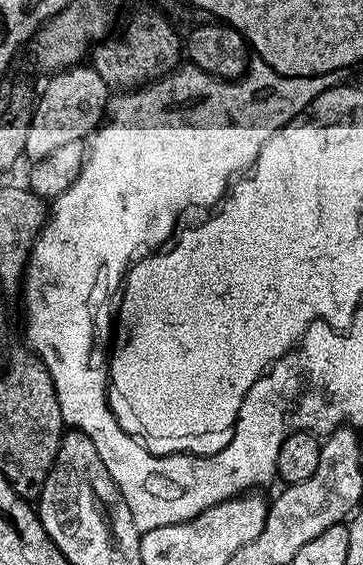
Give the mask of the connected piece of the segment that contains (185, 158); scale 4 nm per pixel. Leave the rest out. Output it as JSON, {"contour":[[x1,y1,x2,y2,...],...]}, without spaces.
{"contour":[[255,59,247,66,246,73,238,79,220,79,210,73,201,71,196,65,190,63,176,68,159,78,158,81,150,82,138,89,120,92,110,98,105,110,105,120,99,128,86,138,85,156,83,158,83,169,77,175,77,179,61,196,50,202,47,223,35,239,35,245,31,248,31,258,27,261,27,270,23,272,21,282,21,294,23,293,23,317,27,320,27,341,32,353,39,357,42,353,93,353,93,337,89,331,89,307,91,296,99,285,99,276,103,276,103,285,107,289,118,290,121,282,127,276,127,270,131,268,136,260,138,251,142,245,151,245,155,241,155,225,163,221,159,213,142,213,135,209,135,205,211,205,218,206,219,202,227,195,229,186,240,175,246,174,261,155,261,147,269,143,269,139,277,130,284,129,291,120,306,113,307,109,326,89,333,88,338,84,339,77,336,72,322,73,316,77,286,77,273,67,269,67,264,61]]}

